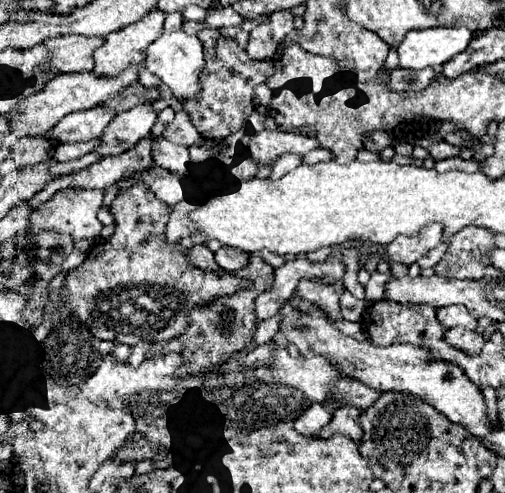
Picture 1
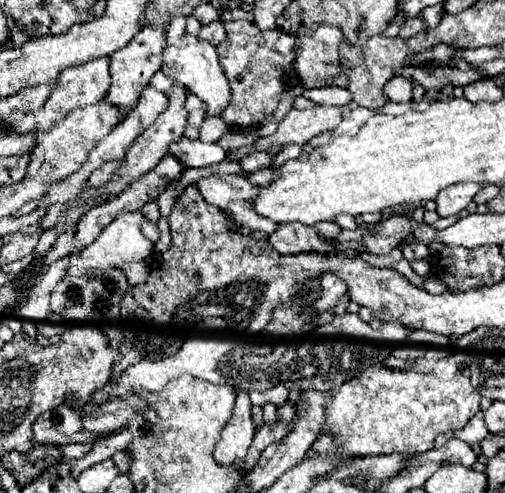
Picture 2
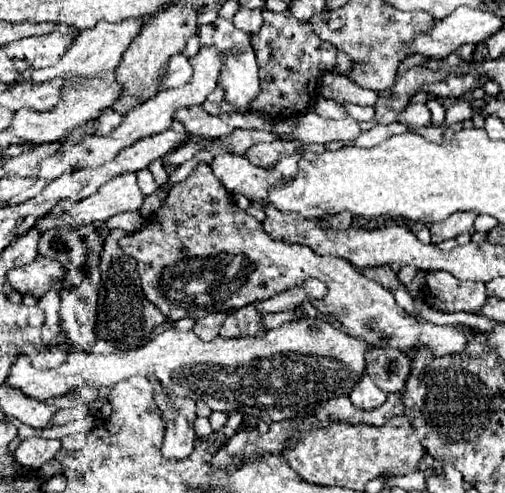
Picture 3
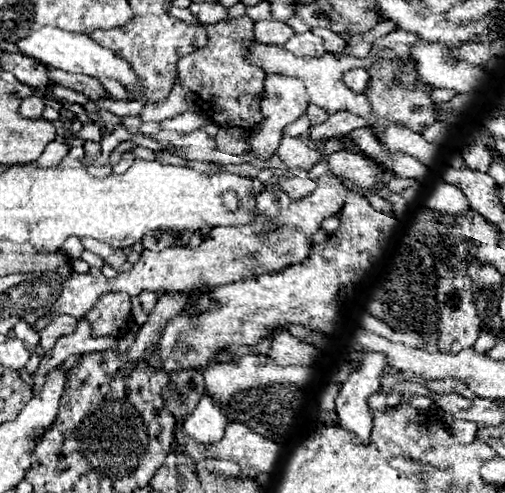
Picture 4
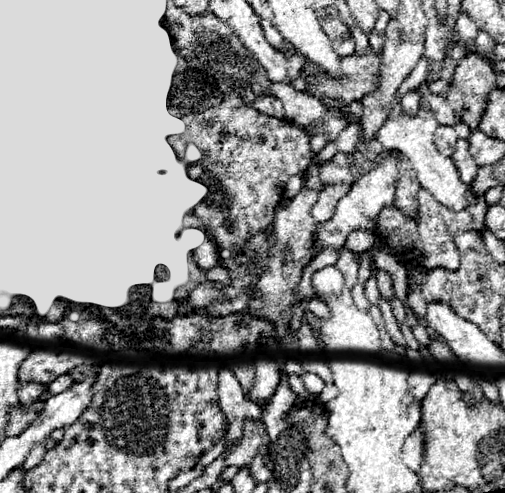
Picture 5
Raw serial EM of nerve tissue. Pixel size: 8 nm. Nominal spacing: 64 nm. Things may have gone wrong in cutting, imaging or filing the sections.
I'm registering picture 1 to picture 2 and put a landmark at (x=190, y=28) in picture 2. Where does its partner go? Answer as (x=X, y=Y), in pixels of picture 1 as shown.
(x=182, y=30)

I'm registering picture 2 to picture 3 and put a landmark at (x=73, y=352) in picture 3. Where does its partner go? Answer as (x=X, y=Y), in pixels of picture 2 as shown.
(x=113, y=368)

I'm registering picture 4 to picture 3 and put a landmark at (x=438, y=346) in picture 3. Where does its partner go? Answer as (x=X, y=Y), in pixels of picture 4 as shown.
(x=127, y=376)

